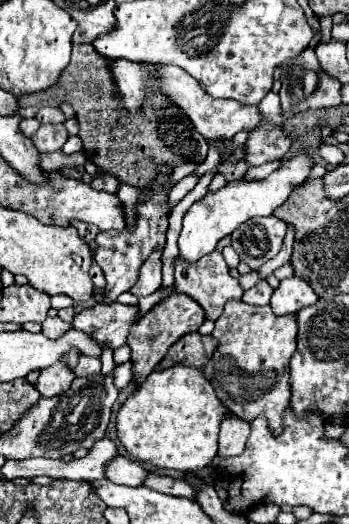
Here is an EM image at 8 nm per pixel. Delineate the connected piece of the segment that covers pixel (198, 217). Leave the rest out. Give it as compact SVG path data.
M300 151L294 157L290 157L288 161L284 161L282 167L278 171L274 171L272 175L268 175L266 179L258 179L258 181L238 179L238 181L230 181L228 185L224 185L218 191L208 191L200 201L196 201L188 209L188 213L184 217L184 227L182 227L182 233L178 239L180 257L184 257L186 261L196 261L196 259L212 253L216 249L218 241L226 235L232 235L236 231L236 227L240 227L240 223L244 223L252 217L272 215L274 209L284 205L284 201L292 195L292 191L310 177L312 167L314 167L314 159L310 157L310 153Z

